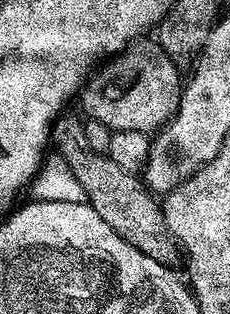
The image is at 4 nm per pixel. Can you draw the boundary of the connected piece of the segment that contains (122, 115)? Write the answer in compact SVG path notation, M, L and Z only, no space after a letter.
M157 40L131 41L126 48L99 64L80 90L81 112L112 131L158 132L178 109L184 77L179 66L162 50Z

